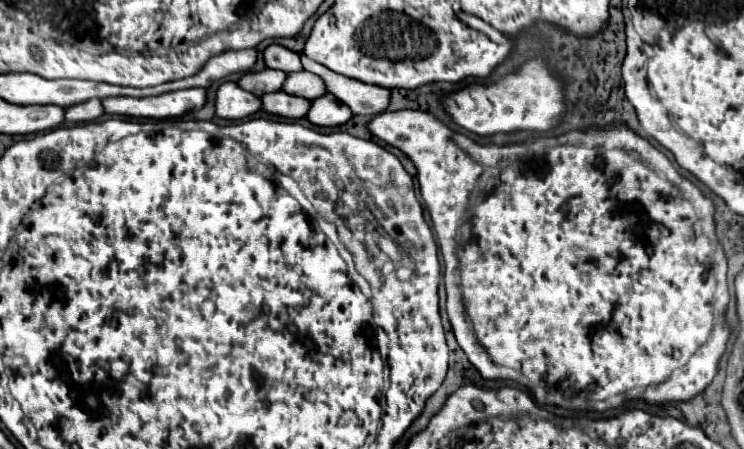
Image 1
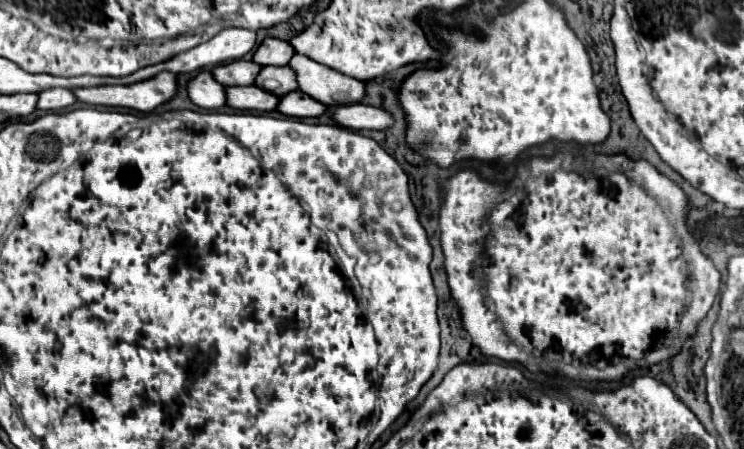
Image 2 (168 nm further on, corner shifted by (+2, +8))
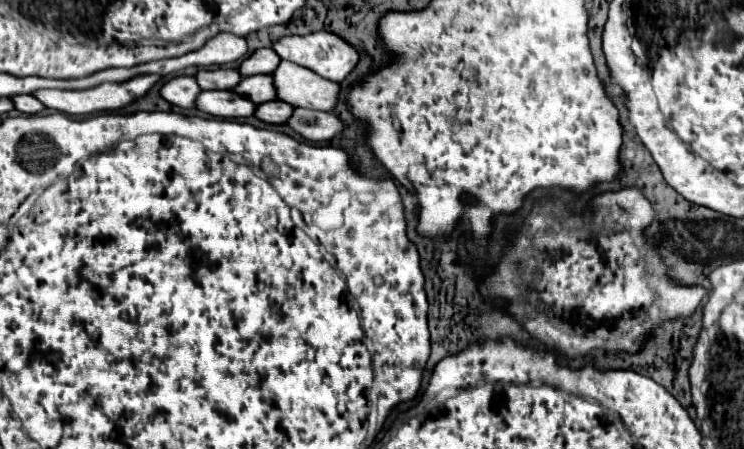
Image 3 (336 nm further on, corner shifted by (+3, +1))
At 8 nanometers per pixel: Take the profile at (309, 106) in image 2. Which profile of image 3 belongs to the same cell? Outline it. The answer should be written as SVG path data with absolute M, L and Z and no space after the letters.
M269 101L255 107L255 117L265 123L285 123L289 119L289 113L293 113L293 107L285 105L285 101Z

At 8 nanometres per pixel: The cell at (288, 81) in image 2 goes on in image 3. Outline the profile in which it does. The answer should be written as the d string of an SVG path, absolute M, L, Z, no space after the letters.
M249 75L243 77L235 87L233 93L251 99L255 105L273 101L277 95L273 93L273 79L269 75Z

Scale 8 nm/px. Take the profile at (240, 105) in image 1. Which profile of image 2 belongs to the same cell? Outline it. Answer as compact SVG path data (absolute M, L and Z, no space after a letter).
M200 72L200 76L188 84L188 94L200 108L216 110L226 106L226 86L216 82L216 78L208 72Z

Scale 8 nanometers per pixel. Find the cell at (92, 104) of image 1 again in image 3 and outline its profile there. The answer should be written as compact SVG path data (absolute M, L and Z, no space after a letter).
M17 95L17 97L11 97L11 101L13 101L17 111L27 113L27 115L35 115L35 113L41 113L45 109L33 95Z

